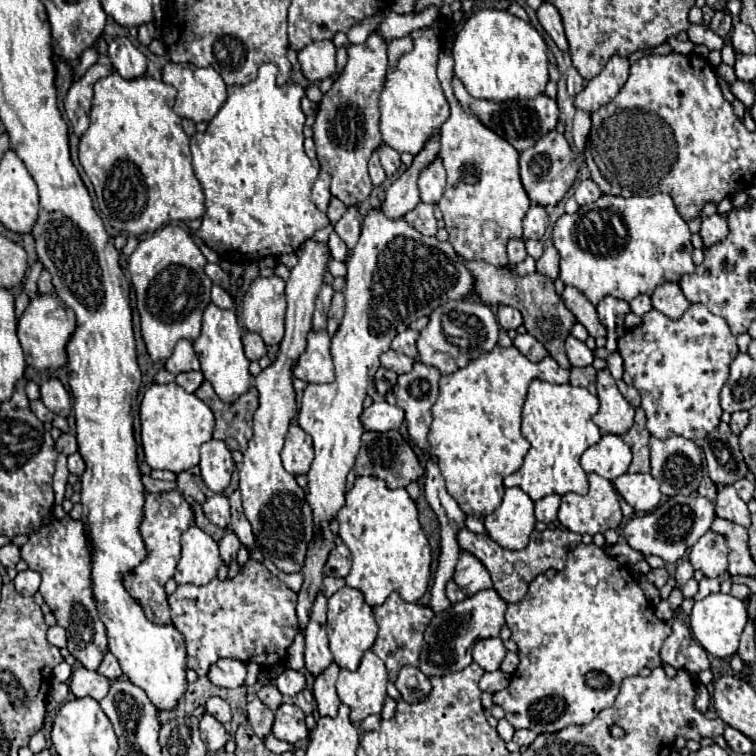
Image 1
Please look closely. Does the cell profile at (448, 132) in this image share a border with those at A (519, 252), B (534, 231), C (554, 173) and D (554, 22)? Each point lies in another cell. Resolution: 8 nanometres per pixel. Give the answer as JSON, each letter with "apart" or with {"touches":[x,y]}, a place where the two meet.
{"A":{"touches":[506,247]},"B":{"touches":[523,220]},"C":{"touches":[521,180]},"D":"apart"}

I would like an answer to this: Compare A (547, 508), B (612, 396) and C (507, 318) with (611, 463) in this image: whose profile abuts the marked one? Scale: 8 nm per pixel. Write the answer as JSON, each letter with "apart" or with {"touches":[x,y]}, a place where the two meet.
{"A":"apart","B":{"touches":[613,433]},"C":"apart"}

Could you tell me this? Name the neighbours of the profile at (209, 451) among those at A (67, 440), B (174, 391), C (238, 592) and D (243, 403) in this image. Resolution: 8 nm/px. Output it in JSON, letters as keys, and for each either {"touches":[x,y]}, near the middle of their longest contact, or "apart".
{"A":"apart","B":{"touches":[199,450]},"C":"apart","D":{"touches":[224,442]}}

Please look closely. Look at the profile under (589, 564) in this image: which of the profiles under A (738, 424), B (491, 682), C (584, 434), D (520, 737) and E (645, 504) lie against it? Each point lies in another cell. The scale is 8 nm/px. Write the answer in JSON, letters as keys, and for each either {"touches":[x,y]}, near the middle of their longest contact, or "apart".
{"A":"apart","B":{"touches":[504,687]},"C":"apart","D":{"touches":[527,728]},"E":"apart"}

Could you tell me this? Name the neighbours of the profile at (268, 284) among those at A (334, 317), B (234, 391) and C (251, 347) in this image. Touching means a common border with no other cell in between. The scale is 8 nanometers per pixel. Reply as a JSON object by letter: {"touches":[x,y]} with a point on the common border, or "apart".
{"A":"apart","B":{"touches":[239,323]},"C":{"touches":[258,334]}}

